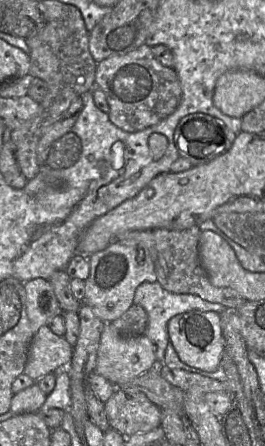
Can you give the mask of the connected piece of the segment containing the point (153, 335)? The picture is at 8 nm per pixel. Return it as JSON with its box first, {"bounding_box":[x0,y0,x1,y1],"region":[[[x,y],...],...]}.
{"bounding_box":[134,283,227,370],"region":[[[158,283],[141,284],[134,296],[134,304],[144,308],[148,316],[144,335],[156,347],[156,370],[163,364],[166,348],[170,343],[167,326],[171,318],[190,311],[205,311],[222,314],[227,308],[211,303],[195,295],[173,294]]]}

